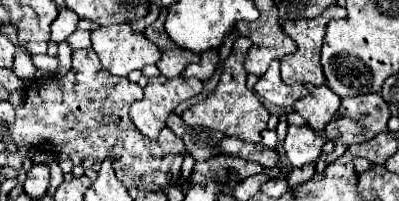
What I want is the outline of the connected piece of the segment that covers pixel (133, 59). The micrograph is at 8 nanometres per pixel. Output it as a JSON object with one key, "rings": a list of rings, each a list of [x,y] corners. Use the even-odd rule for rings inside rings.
{"rings":[[[113,24],[111,28],[97,28],[91,32],[93,50],[101,64],[113,76],[127,76],[147,64],[157,64],[159,48],[143,34],[133,32],[127,24]]]}

